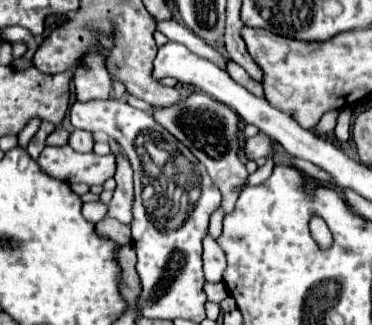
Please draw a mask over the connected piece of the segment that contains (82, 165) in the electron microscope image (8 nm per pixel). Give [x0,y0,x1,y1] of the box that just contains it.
[36,145,116,185]

